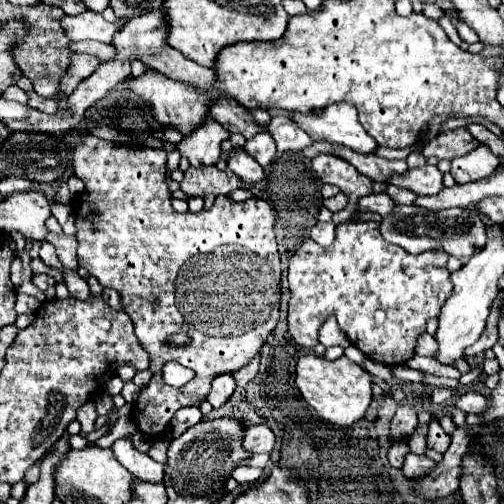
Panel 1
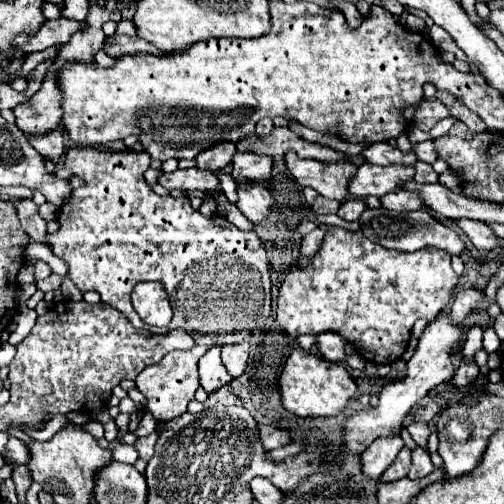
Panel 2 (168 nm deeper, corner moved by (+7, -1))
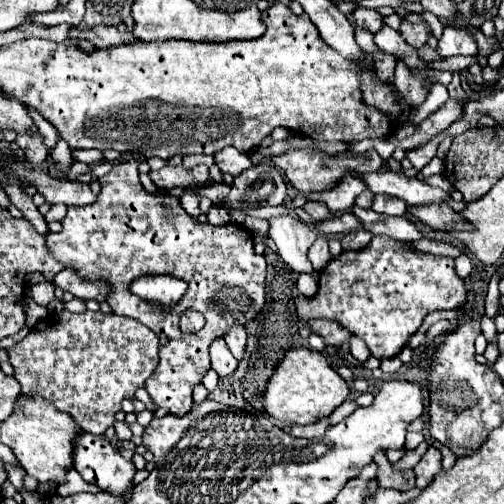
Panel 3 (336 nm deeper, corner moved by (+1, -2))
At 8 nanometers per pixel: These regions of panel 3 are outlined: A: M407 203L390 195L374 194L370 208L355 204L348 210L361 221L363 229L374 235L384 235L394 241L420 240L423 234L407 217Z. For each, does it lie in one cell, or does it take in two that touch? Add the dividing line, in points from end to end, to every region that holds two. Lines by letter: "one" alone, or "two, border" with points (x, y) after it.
A: two, border (369, 208), (381, 214), (406, 216)

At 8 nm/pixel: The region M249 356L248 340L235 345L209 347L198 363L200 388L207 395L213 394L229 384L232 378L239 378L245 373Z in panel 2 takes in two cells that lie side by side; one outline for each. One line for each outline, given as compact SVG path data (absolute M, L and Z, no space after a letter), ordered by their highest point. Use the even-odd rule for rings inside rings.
M243 341L235 345L225 345L221 347L220 354L223 364L230 376L239 378L245 373L247 362L250 356L249 341Z
M212 346L206 350L204 357L199 359L198 373L200 388L203 388L207 395L217 392L225 384L232 380L225 368L221 354L221 347Z

